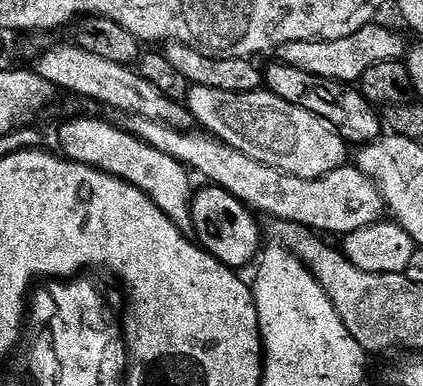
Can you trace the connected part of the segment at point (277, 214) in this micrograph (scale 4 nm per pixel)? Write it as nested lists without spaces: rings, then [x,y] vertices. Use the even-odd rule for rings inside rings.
[[[139,117],[133,118],[131,123],[133,135],[154,145],[154,149],[162,149],[162,153],[174,157],[197,176],[200,174],[209,184],[226,189],[235,199],[242,200],[253,210],[274,215],[272,217],[275,220],[301,223],[311,231],[343,237],[385,218],[386,204],[380,188],[355,165],[339,167],[317,179],[303,179],[270,165],[262,165],[238,153],[238,149],[226,145],[222,140],[196,129],[171,127]]]

